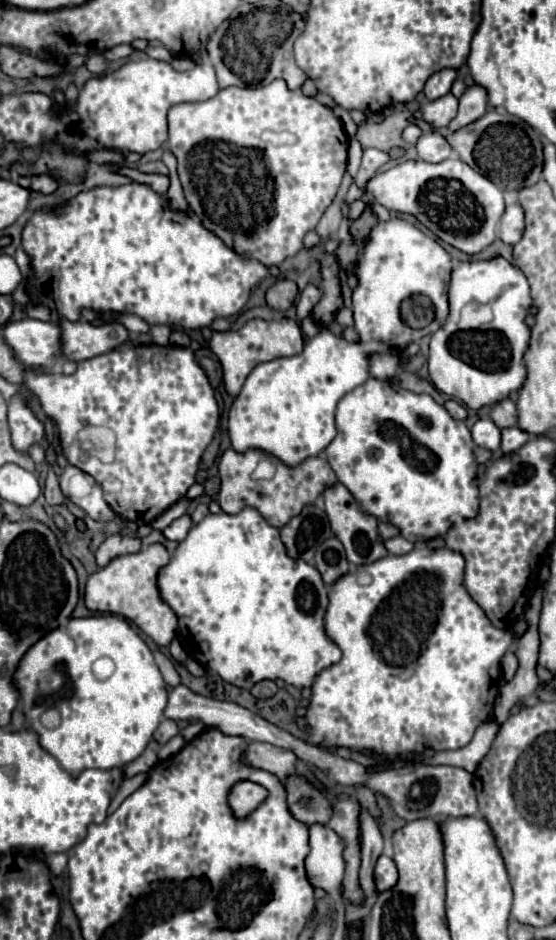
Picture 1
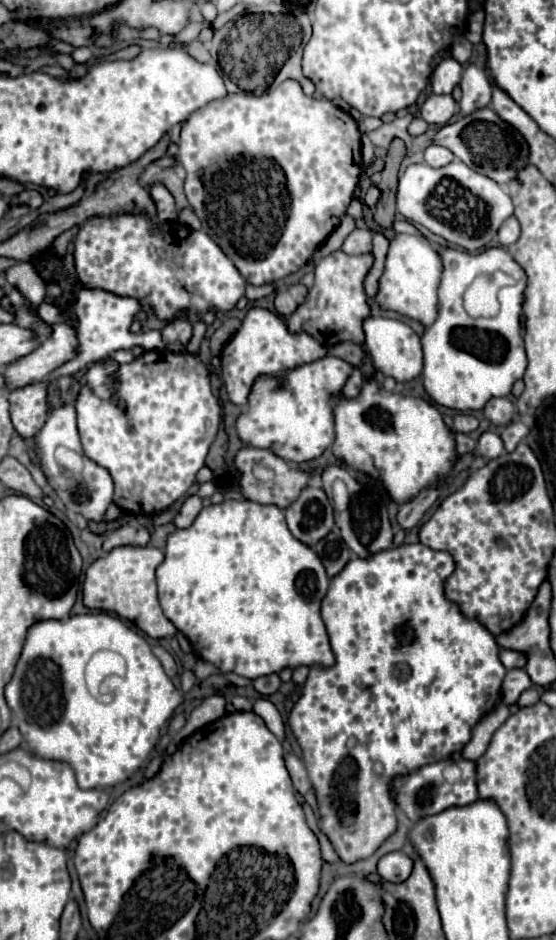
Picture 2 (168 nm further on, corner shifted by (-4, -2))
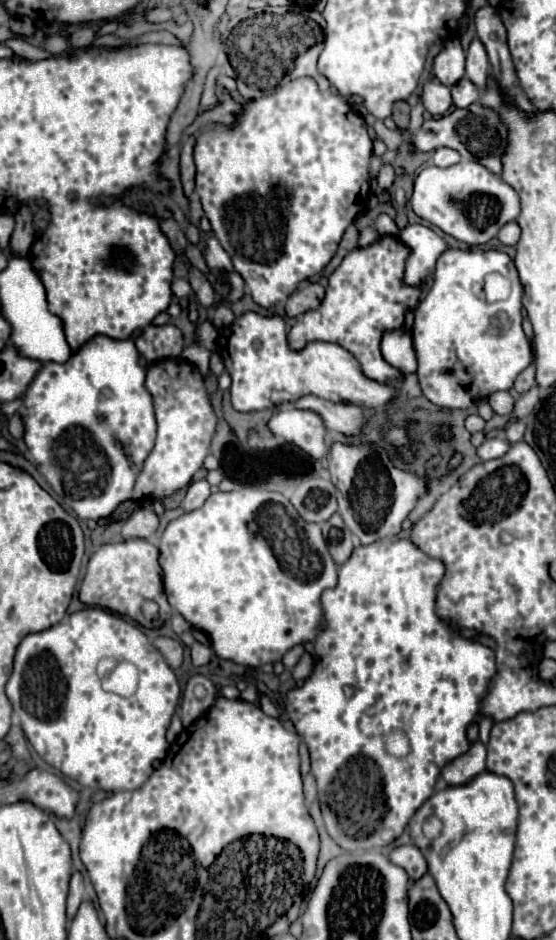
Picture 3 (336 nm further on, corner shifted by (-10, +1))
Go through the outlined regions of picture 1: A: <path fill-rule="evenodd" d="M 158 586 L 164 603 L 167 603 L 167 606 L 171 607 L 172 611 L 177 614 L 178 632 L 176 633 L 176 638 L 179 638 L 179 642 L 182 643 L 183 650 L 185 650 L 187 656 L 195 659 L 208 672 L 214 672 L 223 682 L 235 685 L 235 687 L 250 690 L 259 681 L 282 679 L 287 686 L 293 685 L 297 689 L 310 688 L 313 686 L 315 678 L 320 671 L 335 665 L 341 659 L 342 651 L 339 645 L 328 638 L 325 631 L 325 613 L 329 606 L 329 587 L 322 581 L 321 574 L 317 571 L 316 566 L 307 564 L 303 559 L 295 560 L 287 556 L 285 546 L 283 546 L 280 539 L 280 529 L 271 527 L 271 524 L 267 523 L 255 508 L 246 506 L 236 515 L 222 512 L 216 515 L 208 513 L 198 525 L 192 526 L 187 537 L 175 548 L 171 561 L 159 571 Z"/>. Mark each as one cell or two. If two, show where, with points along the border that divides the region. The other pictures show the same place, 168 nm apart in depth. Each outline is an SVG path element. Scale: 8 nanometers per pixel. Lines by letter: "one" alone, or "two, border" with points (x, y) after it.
A: one

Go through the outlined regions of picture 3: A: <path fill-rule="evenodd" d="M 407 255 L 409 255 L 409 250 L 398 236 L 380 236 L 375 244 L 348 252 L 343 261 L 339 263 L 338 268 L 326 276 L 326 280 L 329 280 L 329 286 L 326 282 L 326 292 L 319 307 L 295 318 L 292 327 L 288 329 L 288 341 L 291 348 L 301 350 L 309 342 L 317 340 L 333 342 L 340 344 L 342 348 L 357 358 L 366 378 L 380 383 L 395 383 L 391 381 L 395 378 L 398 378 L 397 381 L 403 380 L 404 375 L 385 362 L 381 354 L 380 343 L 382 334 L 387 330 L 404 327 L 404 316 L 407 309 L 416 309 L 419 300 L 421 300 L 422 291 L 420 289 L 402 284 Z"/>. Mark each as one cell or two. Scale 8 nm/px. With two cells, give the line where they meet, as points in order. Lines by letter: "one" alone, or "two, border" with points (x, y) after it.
A: one

